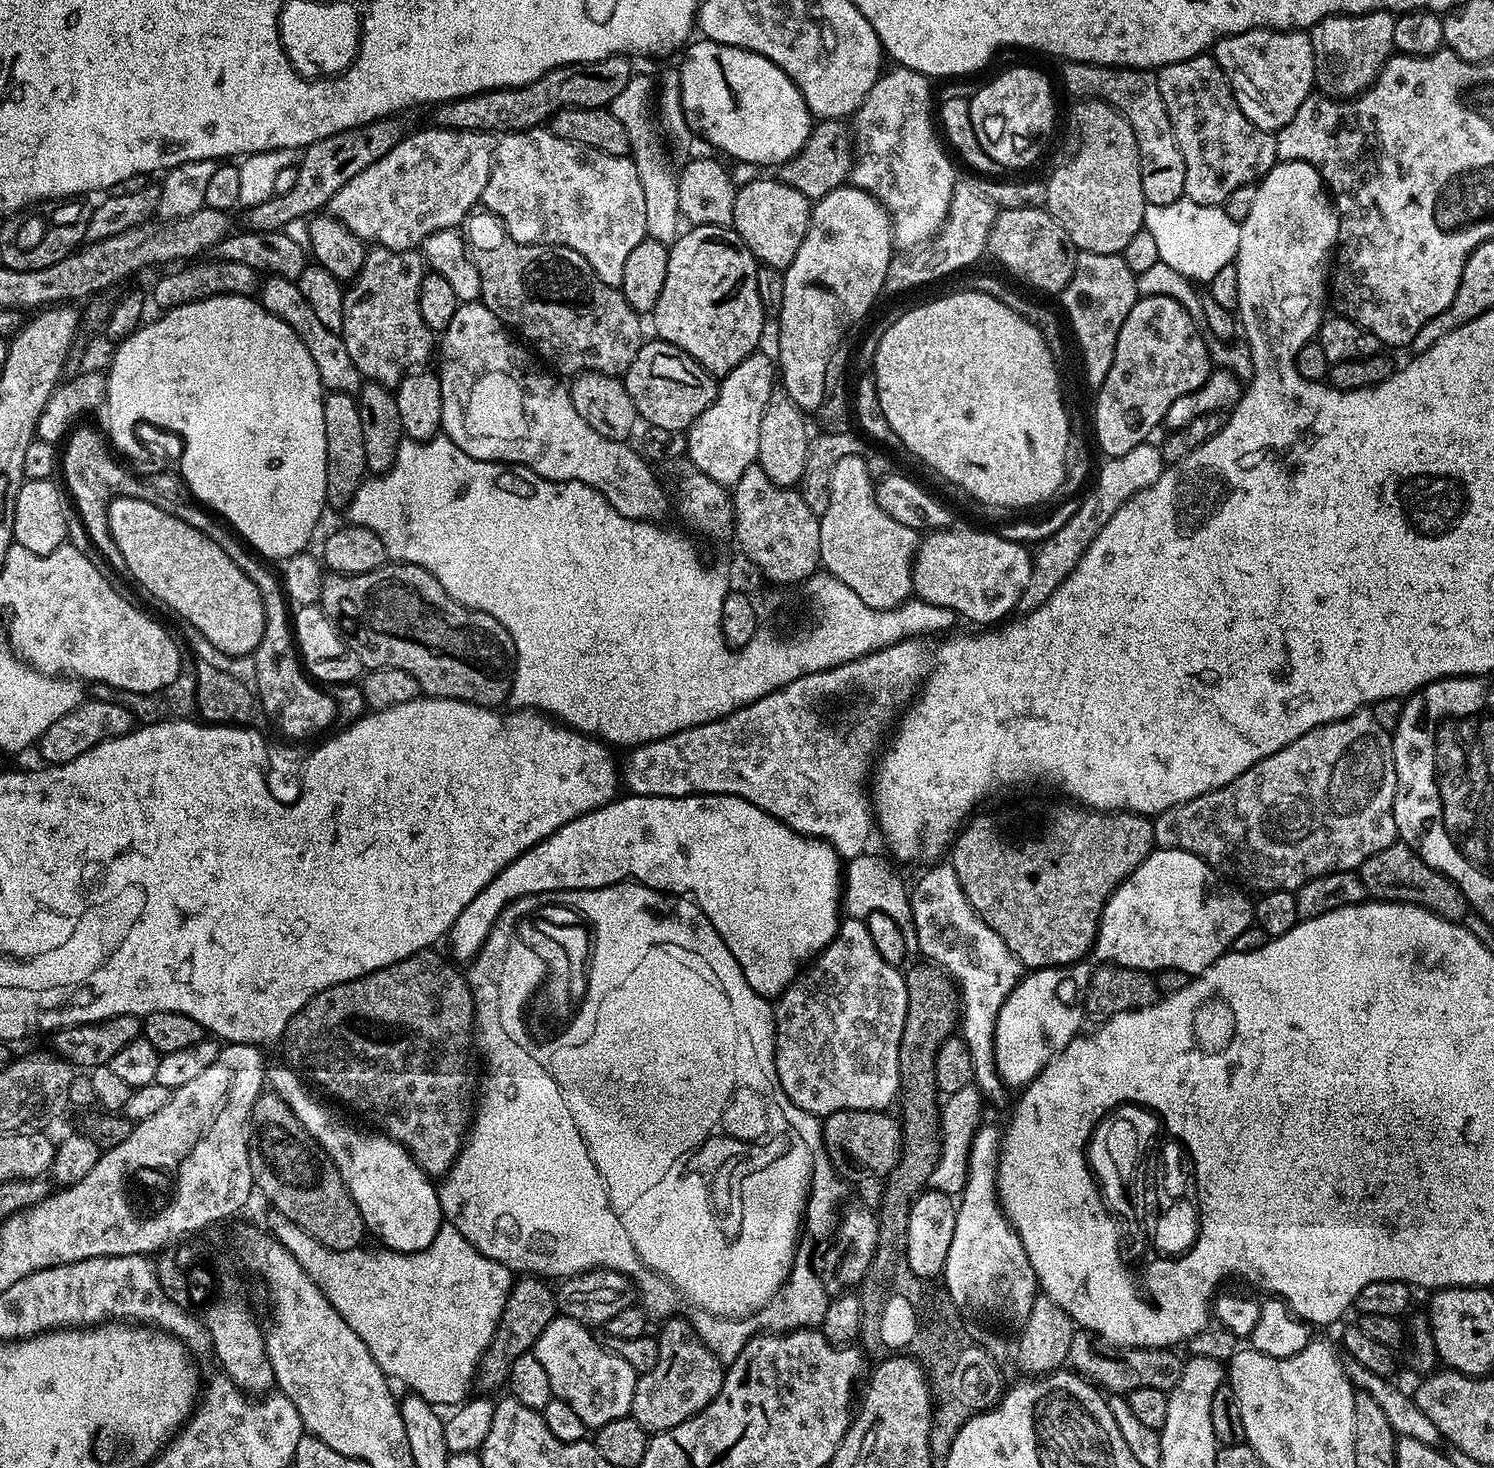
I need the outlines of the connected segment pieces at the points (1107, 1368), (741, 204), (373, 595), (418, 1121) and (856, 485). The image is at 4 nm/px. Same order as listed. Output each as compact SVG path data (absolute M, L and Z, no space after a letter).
M1077 1330L1070 1342L1067 1363L1085 1380L1108 1394L1127 1394L1143 1388L1153 1388L1169 1393L1174 1386L1178 1386L1178 1378L1182 1378L1184 1369L1184 1360L1176 1352L1179 1351L1172 1348L1123 1348L1117 1344L1111 1344L1109 1340L1093 1332Z
M758 178L737 187L731 227L736 229L760 264L783 270L794 262L794 254L798 254L798 246L802 246L802 238L806 238L811 217L812 204L798 194L794 186L786 186L778 178Z
M385 562L357 576L325 575L319 607L327 616L334 617L341 636L356 651L365 669L406 670L420 683L424 696L461 700L483 708L499 709L500 703L511 697L512 679L516 676L516 643L510 638L508 627L498 618L450 598L438 578L418 566Z
M436 950L415 952L410 954L410 958L402 958L402 962L394 962L382 970L374 970L350 982L330 986L314 994L314 998L310 998L310 1002L306 1002L306 1006L302 1006L302 1010L298 1010L294 1018L290 1018L282 1037L285 1056L283 1059L289 1068L294 1069L309 1085L317 1084L321 1093L329 1092L337 1100L337 1105L345 1104L346 1107L353 1108L358 1115L365 1116L372 1123L369 1125L375 1126L383 1135L401 1144L426 1175L433 1178L443 1177L444 1173L452 1168L456 1155L470 1131L470 1113L474 1108L474 1080L472 1084L472 1072L468 1067L472 1064L472 1056L474 1057L476 1007L465 973L461 969L459 972L456 969L459 967L447 955L444 956L439 956Z
M853 454L838 461L830 474L830 506L820 517L820 563L823 571L850 586L862 602L878 610L898 607L913 595L912 561L918 533L894 522L876 501L876 484L866 470L864 456Z

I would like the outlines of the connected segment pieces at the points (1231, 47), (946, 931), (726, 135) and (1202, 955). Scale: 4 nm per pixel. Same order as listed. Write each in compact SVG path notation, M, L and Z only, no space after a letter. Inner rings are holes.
M1255 28L1242 34L1223 36L1214 46L1214 55L1242 114L1262 130L1273 134L1279 132L1290 118L1294 118L1298 106L1313 95L1316 82L1314 46L1307 31Z
M944 862L937 868L932 868L920 881L916 888L911 889L912 898L912 921L916 927L916 937L918 938L919 955L924 956L925 961L931 962L938 968L944 969L945 973L954 981L958 989L958 999L960 1001L961 1013L958 1021L959 1035L964 1037L966 1046L970 1046L970 1058L974 1062L974 1084L980 1089L983 1099L993 1104L996 1108L1007 1109L1009 1089L1006 1087L1002 1077L996 1069L996 1055L994 1054L994 1026L996 1025L996 1015L1002 1010L1002 1004L1014 990L1014 986L1022 979L1022 965L1019 958L1011 952L998 938L998 934L970 906L962 886L958 882L958 874L954 874L951 863Z
M713 40L697 41L687 45L678 71L689 129L701 132L718 151L742 164L779 166L799 154L812 136L814 117L792 79L762 54Z
M1156 848L1116 887L1106 902L1096 935L1094 956L1100 962L1137 968L1149 974L1165 968L1182 970L1189 978L1199 976L1231 949L1234 938L1238 938L1242 930L1253 927L1254 904L1243 894L1239 887L1221 879L1205 860L1193 852L1183 852L1177 848Z

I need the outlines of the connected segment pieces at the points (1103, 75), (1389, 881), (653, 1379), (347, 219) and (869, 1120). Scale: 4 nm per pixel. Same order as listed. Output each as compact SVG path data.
M1069 60L1061 63L1060 80L1070 95L1080 100L1106 102L1134 130L1134 138L1140 155L1142 170L1142 194L1145 204L1170 206L1170 202L1185 199L1186 162L1182 162L1182 150L1174 138L1162 93L1158 90L1156 72L1146 68L1114 68L1106 64L1087 64Z
M1403 842L1386 846L1386 850L1378 850L1358 869L1362 878L1362 886L1366 886L1372 900L1392 900L1396 904L1417 904L1447 920L1463 921L1468 913L1468 899L1458 890L1450 878L1446 878L1438 870L1434 870L1415 850Z
M676 1318L661 1323L665 1324L660 1328L660 1336L655 1337L658 1362L654 1362L654 1370L639 1373L634 1386L630 1415L650 1434L665 1432L698 1415L722 1390L726 1371L725 1365L704 1345L691 1319L672 1319Z
M428 126L425 132L413 131L405 140L398 142L398 146L394 146L394 150L390 150L390 154L378 158L378 162L374 162L374 166L366 166L366 170L362 170L362 174L350 178L350 182L346 182L346 186L342 186L342 190L338 190L338 194L334 194L334 198L328 204L327 211L336 216L338 222L342 222L342 226L346 226L357 238L364 241L365 245L389 248L399 252L411 252L419 249L430 233L447 228L455 229L457 226L463 225L468 213L481 203L486 190L486 182L490 178L492 159L495 153L496 140L491 132L451 132L448 128L437 128L435 126Z
M838 1110L823 1117L822 1124L824 1149L829 1162L845 1181L876 1179L879 1181L892 1173L900 1157L904 1135L900 1132L899 1119L891 1111Z

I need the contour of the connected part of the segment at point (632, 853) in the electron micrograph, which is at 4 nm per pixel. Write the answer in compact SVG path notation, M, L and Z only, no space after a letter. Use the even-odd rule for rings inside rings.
M621 795L598 810L566 822L526 854L514 858L454 918L446 937L447 951L456 962L471 962L482 950L494 922L513 900L543 892L569 892L605 888L611 884L645 884L671 896L693 900L718 930L734 954L746 982L765 998L779 998L809 962L836 937L842 919L842 858L824 840L803 836L754 802L737 796L634 796Z

